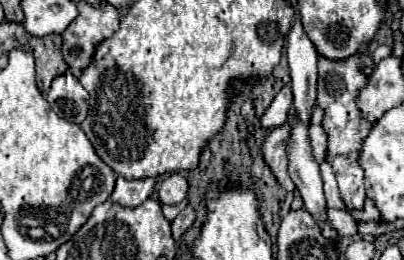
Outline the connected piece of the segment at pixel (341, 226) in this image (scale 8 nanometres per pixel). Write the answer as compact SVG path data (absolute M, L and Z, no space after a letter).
M330 209L330 223L332 223L332 227L334 227L342 237L358 235L358 223L356 223L356 221L352 219L352 215L346 213L346 211Z

